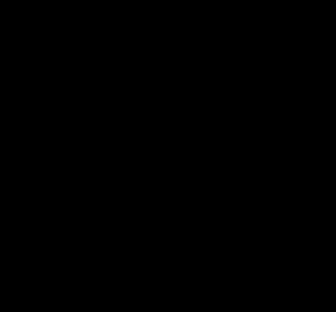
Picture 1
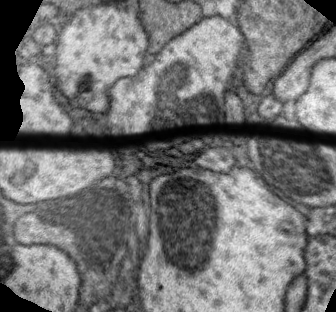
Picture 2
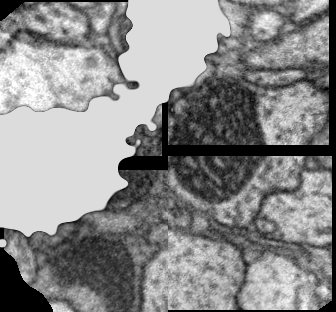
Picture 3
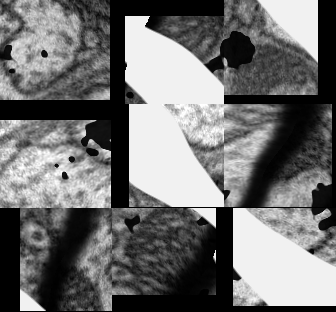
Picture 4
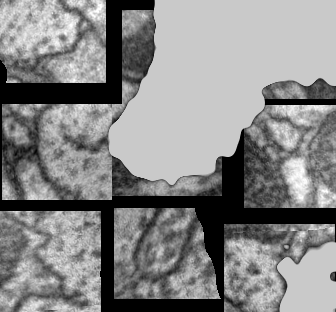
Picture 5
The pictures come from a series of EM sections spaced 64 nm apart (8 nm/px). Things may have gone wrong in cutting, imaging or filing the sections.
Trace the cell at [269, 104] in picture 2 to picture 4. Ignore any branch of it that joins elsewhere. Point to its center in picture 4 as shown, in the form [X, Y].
[32, 232]

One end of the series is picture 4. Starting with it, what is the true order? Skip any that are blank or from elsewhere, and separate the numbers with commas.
4, 3, 5, 2

